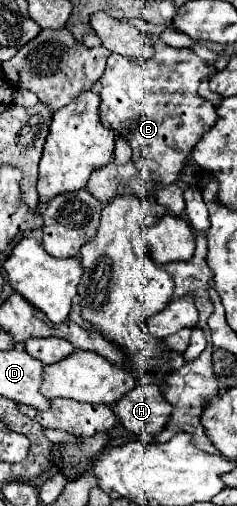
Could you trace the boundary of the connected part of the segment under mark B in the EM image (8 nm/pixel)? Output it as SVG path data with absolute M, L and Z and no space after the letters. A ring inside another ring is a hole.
M150 37L150 43L154 47L154 57L150 61L134 61L120 57L112 53L108 57L106 71L100 79L100 123L104 127L110 127L114 133L126 139L134 151L134 163L140 171L146 171L152 175L155 183L168 185L177 180L192 147L196 141L216 123L216 107L210 101L204 101L196 89L204 77L210 75L208 65L190 49L172 49L166 43L162 43L158 37Z

